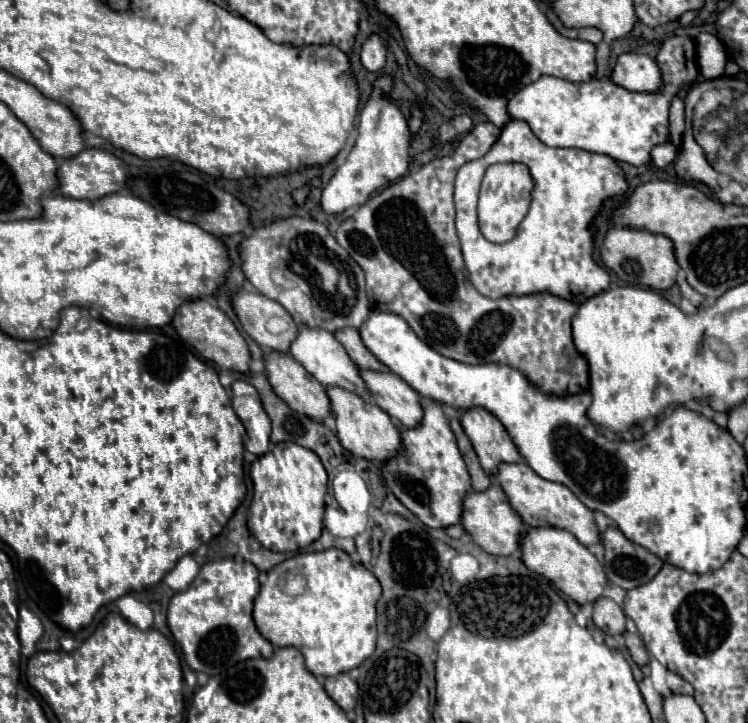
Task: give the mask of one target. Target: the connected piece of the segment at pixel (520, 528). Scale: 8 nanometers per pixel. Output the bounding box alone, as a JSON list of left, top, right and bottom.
[462,481,526,555]

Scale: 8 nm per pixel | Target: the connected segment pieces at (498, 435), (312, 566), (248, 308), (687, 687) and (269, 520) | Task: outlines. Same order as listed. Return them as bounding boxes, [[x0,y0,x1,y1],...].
[[462,409,524,475],[254,549,382,677],[234,289,296,353],[666,673,694,695],[248,443,328,551]]

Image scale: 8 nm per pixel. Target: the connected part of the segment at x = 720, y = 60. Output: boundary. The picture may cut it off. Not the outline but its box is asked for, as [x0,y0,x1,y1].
[696,33,726,79]

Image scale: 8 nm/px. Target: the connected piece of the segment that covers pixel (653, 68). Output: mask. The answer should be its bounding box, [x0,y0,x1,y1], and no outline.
[610,53,662,91]

